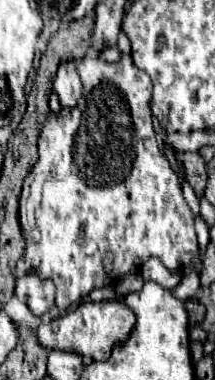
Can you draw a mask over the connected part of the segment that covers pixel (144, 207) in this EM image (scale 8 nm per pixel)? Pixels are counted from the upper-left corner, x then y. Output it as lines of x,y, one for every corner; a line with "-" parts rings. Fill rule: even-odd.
121,53
117,63
107,63
97,57
83,57
77,63
77,71
83,81
83,97
79,99
77,107
69,111
69,119
47,119
47,123
43,125
41,135
39,135
39,161
35,163
35,167
31,169
27,179
23,181
23,191
21,191
21,201
19,201
19,223
23,227
23,237
27,243
25,267
35,269
37,275
47,277
55,283
55,287
57,287
55,305
59,309
69,309
71,305
79,303
95,287
99,289
99,287
107,287
107,285
117,285
123,277
137,273
141,269
141,265
153,255
159,257
171,273
177,273
181,267
185,267
195,257
195,253
199,249
195,227
193,227
193,213
183,197
181,181
179,181
177,173
171,169
171,163
167,161
167,157
161,153
157,133
153,131
153,119
151,119
151,109
149,109
153,85
151,85
149,75
143,73
141,69
137,69
135,63
131,61
131,55
127,55
127,53

